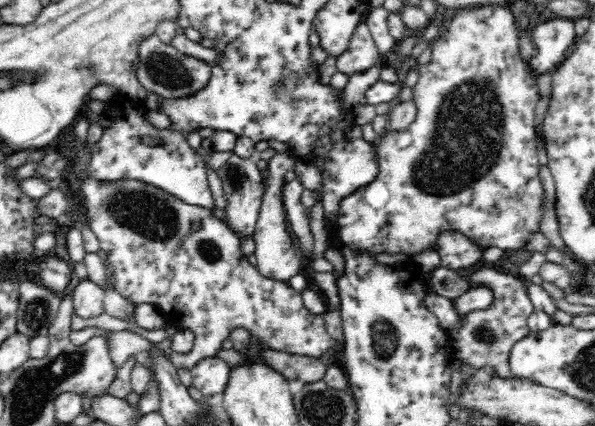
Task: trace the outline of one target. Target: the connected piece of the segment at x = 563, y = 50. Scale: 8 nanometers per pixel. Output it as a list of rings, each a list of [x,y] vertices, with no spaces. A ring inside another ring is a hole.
[[[557,16],[530,27],[529,31],[538,53],[528,63],[536,74],[554,72],[566,60],[578,38],[574,20]]]

